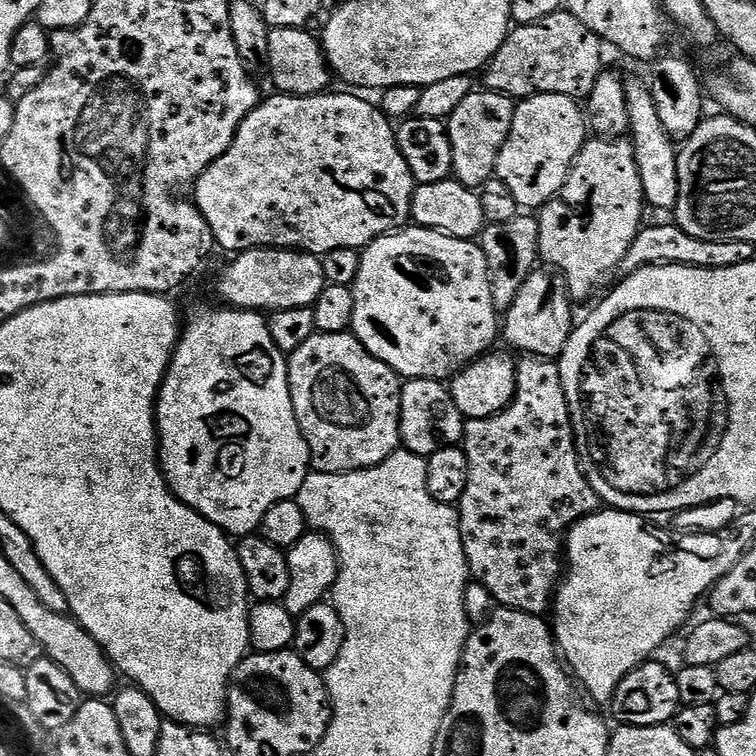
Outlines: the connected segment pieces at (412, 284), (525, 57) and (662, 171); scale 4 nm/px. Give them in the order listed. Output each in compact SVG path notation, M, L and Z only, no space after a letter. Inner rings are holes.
M419 226L389 232L363 249L358 278L351 289L354 294L351 335L371 356L389 364L405 381L451 381L498 340L498 313L490 294L486 258L479 243L471 240L459 240Z
M561 10L550 14L541 23L513 27L483 69L483 87L489 92L500 92L513 98L562 94L580 102L594 90L594 82L600 77L600 48L599 36L582 26L572 12Z
M634 82L628 84L626 106L630 110L630 139L634 158L638 162L638 178L642 178L642 194L647 207L659 210L675 209L678 202L678 144L658 119L654 98L647 87Z

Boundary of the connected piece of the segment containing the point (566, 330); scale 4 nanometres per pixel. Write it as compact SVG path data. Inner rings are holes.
M534 270L526 278L526 282L522 282L522 290L518 290L518 298L514 298L514 302L509 306L507 312L502 316L502 340L509 344L509 349L515 350L517 353L527 354L530 356L542 356L545 358L559 358L564 352L566 342L572 337L572 329L574 327L574 319L572 320L572 307L574 301L572 295L568 292L568 283L566 278L558 271L544 270L548 272L540 272Z

